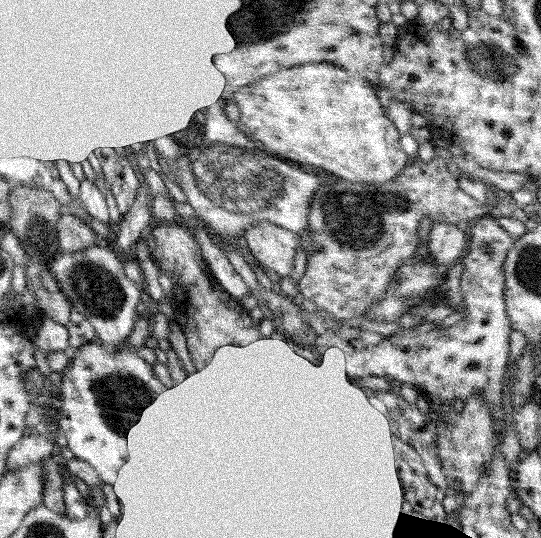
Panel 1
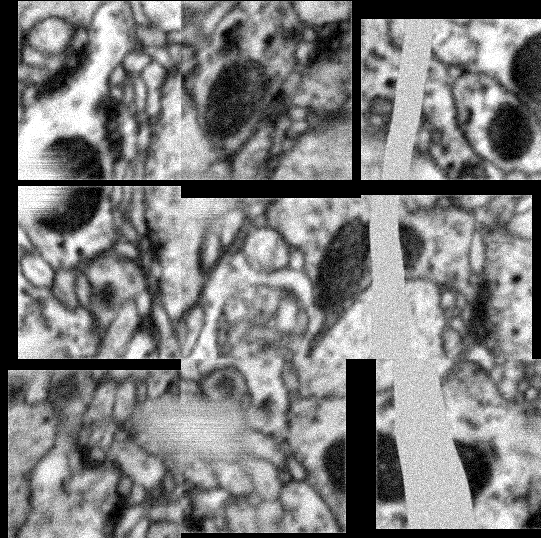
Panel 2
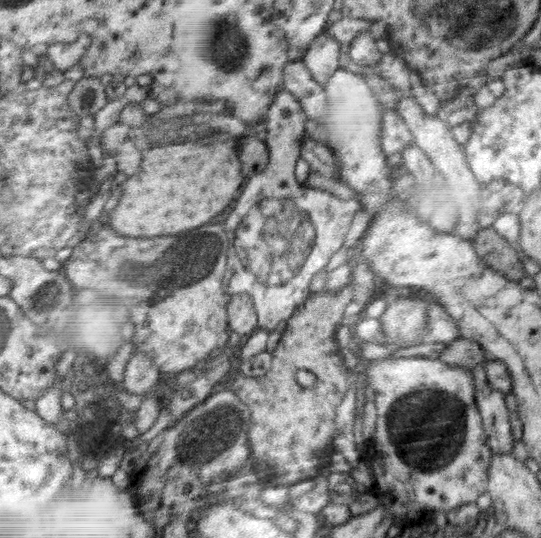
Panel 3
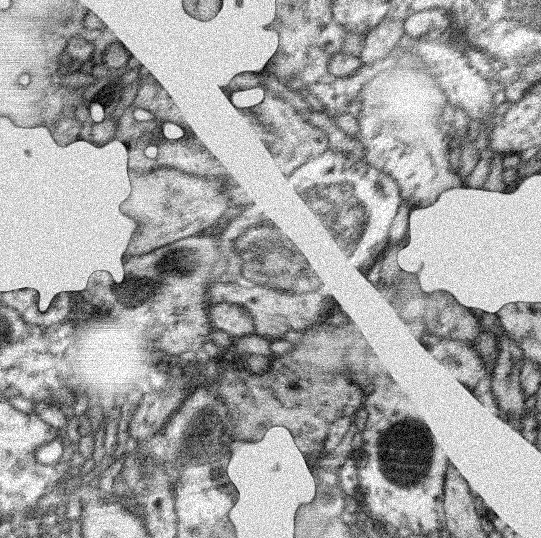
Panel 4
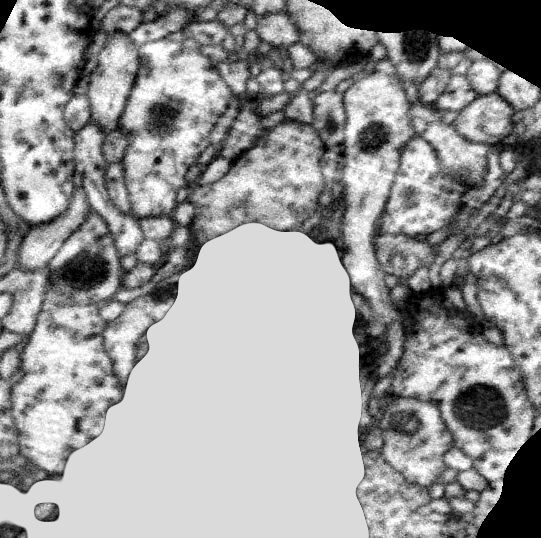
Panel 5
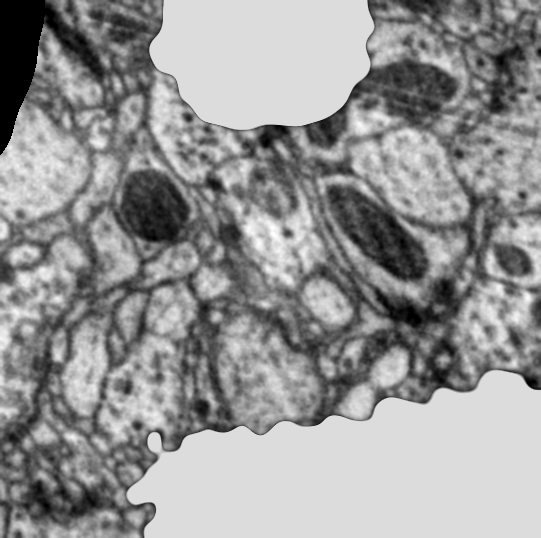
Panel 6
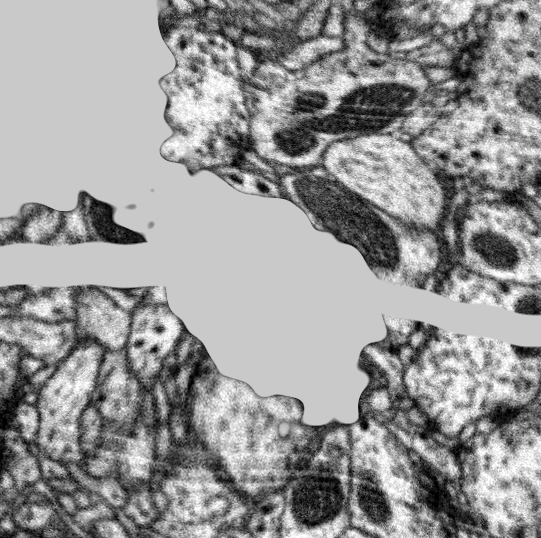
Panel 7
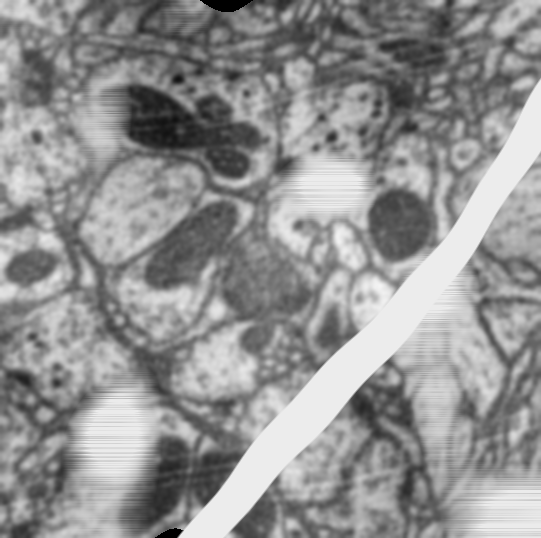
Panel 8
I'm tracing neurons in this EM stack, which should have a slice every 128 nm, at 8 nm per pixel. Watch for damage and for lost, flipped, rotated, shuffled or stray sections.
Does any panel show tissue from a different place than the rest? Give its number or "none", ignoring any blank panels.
none

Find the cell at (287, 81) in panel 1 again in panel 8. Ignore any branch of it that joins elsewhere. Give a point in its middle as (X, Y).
(148, 196)

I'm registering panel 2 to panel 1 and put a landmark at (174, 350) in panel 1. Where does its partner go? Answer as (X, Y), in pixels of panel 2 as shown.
(134, 216)

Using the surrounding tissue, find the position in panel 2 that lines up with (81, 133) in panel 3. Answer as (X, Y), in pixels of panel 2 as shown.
(508, 355)

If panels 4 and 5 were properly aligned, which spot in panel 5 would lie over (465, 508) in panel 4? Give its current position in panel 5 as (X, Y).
(110, 49)

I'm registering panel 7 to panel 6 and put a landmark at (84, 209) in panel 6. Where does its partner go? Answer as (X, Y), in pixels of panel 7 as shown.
(53, 217)

